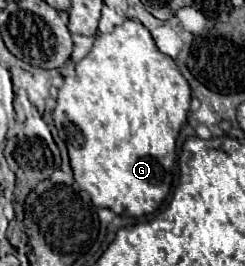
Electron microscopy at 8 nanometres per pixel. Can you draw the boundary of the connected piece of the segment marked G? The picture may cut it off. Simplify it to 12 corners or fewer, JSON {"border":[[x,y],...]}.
{"border":[[139,20],[75,34],[51,116],[97,208],[153,214],[191,88]]}

